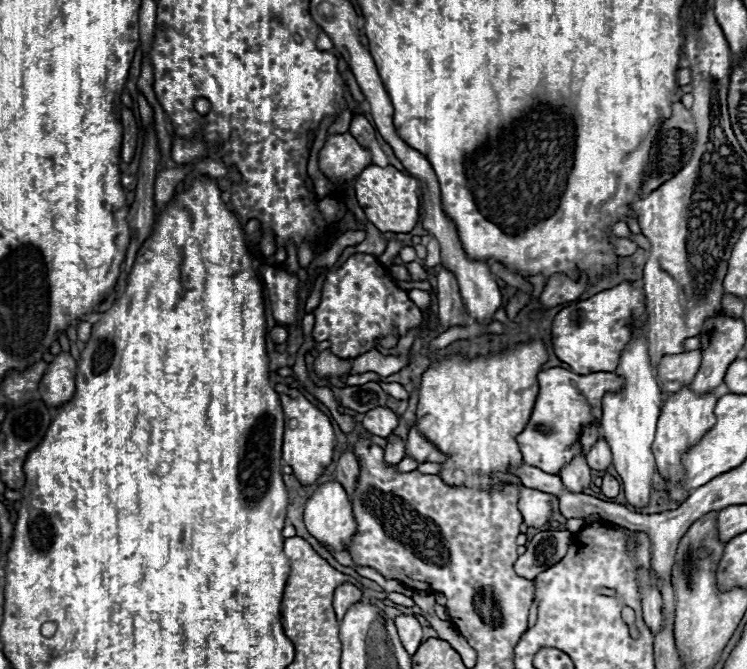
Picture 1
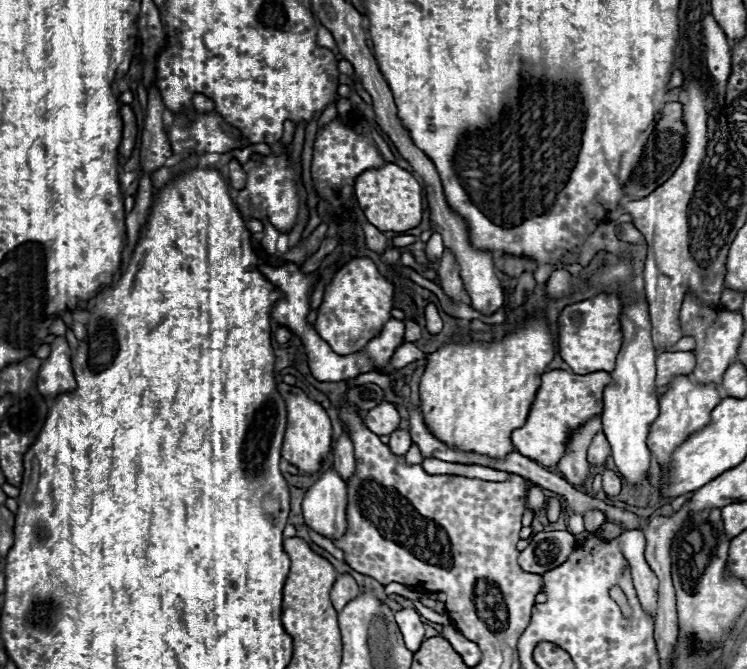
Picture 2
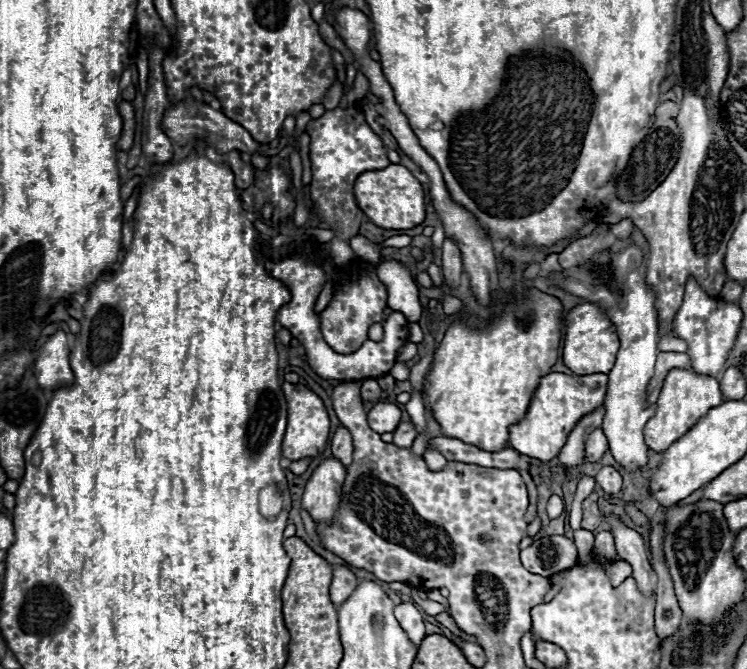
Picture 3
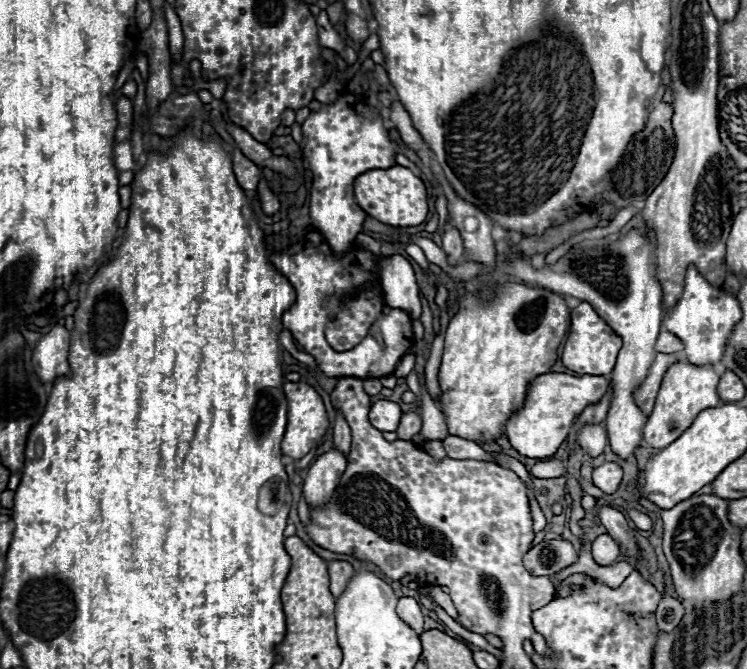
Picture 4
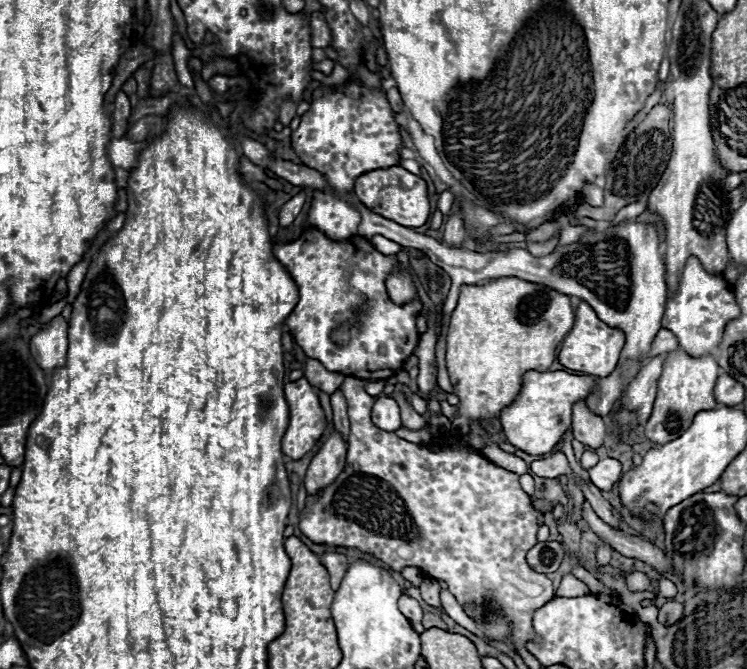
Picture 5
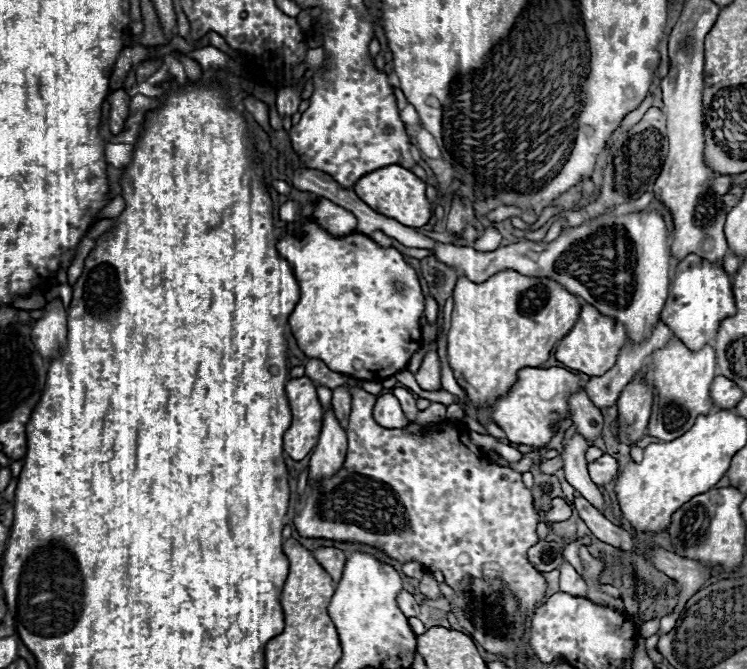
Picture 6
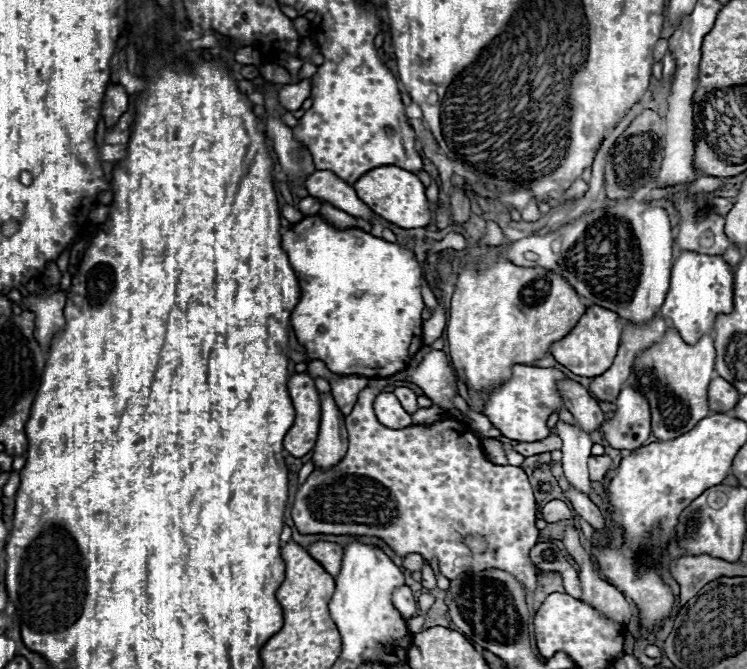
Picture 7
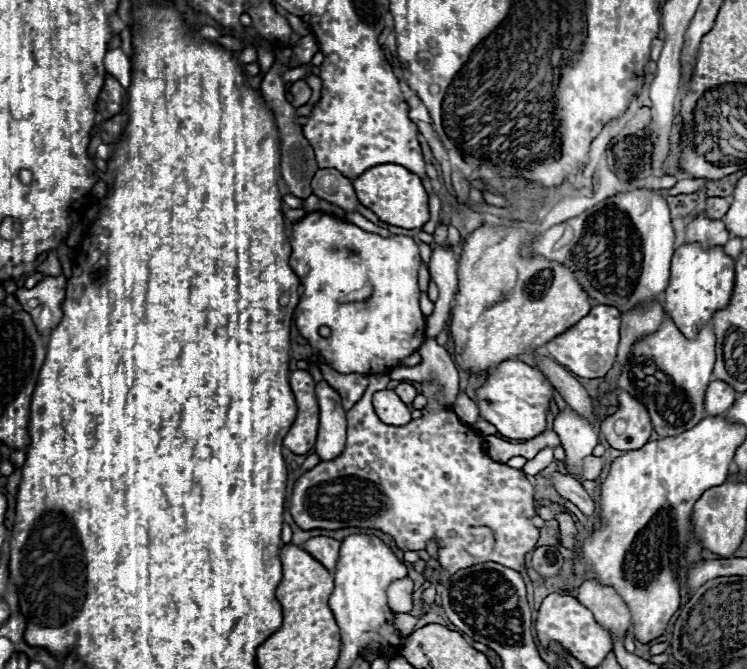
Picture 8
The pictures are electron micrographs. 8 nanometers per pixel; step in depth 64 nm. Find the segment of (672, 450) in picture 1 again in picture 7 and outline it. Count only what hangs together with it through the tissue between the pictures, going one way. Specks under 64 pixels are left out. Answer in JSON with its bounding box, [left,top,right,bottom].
[626,328,714,440]

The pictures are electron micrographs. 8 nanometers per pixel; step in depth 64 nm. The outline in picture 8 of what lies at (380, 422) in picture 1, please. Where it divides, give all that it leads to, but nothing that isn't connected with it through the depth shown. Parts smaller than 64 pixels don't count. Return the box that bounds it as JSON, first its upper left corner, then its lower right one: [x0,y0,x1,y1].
[374,390,412,426]

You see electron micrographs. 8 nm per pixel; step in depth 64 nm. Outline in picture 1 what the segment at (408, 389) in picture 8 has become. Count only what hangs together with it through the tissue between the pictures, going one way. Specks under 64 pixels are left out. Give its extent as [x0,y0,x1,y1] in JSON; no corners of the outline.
[384,434,406,464]

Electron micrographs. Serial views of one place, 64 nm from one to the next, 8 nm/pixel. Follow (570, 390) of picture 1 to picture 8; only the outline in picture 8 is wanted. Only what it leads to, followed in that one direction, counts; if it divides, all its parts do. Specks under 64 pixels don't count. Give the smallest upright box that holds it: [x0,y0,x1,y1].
[476,360,552,440]

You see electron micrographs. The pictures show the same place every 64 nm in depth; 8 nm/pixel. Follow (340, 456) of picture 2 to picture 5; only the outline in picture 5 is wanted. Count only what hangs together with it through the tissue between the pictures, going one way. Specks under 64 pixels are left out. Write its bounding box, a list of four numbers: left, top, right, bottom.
[332,390,350,440]

